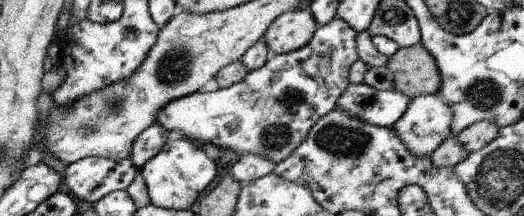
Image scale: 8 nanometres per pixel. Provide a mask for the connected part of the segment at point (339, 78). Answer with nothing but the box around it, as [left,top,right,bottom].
[155,17,359,164]

